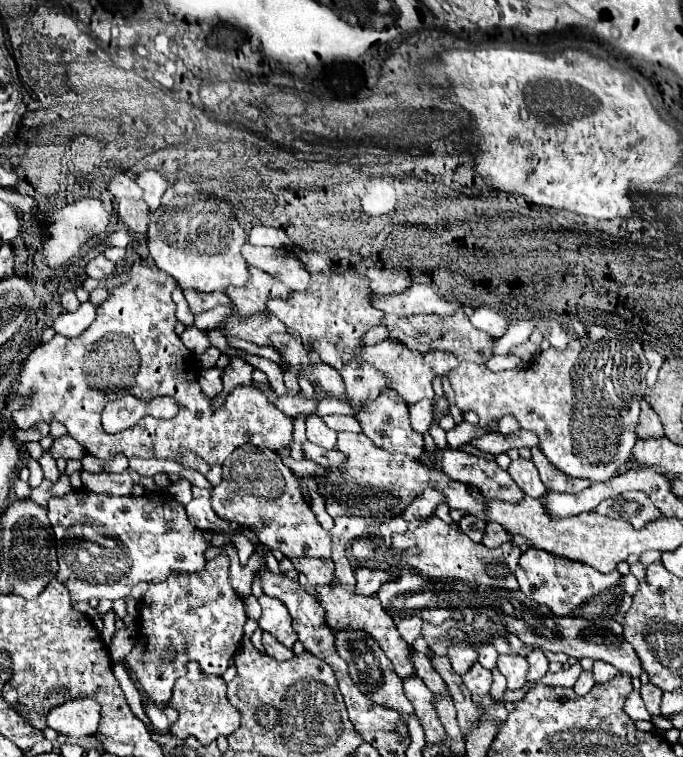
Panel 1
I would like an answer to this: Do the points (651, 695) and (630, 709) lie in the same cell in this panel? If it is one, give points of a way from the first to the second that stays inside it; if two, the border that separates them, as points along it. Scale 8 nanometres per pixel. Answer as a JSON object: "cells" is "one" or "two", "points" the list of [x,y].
{"cells":"two","points":[[640,691],[640,696],[643,698],[643,701],[645,702],[647,711],[650,711],[652,716]]}

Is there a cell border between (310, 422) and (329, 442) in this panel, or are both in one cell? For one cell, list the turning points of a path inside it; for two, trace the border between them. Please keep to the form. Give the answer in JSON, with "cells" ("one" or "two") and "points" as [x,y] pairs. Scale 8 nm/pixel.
{"cells":"one","points":[[318,433]]}

